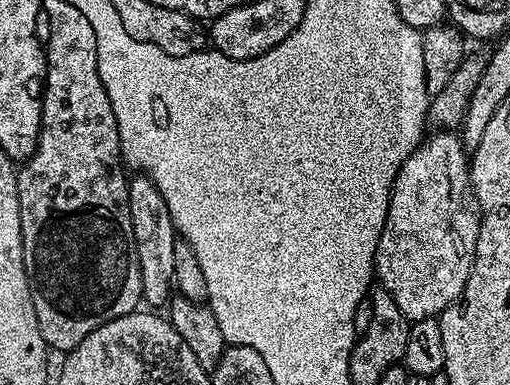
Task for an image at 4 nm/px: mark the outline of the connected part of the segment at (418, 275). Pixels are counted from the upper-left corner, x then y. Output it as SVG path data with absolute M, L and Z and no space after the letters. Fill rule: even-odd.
M439 130L435 132L436 136L428 135L426 139L420 143L415 152L408 158L401 170L397 174L395 184L391 187L391 201L389 202L389 210L385 218L385 226L381 230L381 238L377 242L377 250L375 251L375 270L374 275L381 283L382 291L387 292L393 298L393 302L397 302L397 310L401 310L401 314L405 314L407 319L414 322L417 320L430 320L439 317L445 309L451 304L456 303L463 295L463 287L467 285L467 279L471 276L471 270L475 266L475 243L479 237L480 217L477 215L474 207L467 208L467 200L469 204L469 189L471 188L471 173L469 171L469 152L463 147L463 141L454 131Z

